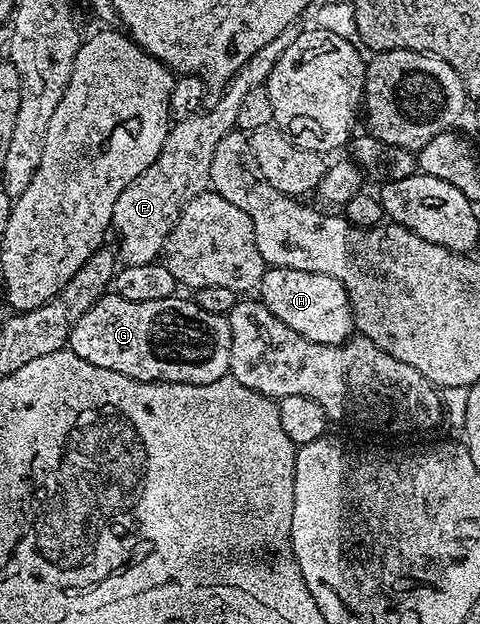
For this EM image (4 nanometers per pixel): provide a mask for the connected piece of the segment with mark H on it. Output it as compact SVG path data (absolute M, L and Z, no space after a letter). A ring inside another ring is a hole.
M266 267L259 285L261 303L279 318L295 334L303 334L311 342L342 344L354 335L353 307L345 287L327 274L315 274L311 270Z

